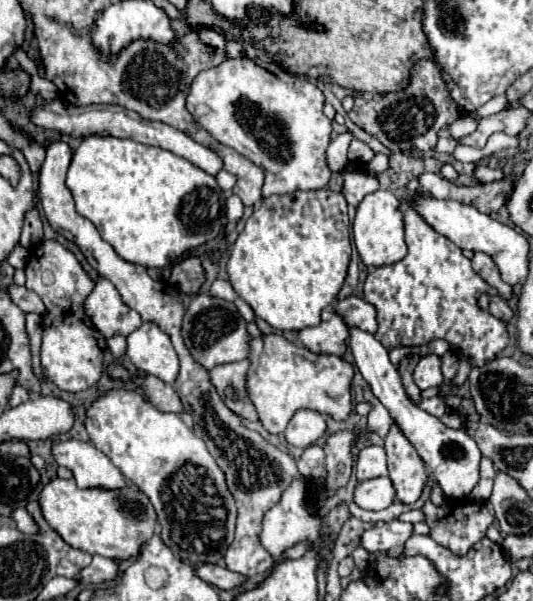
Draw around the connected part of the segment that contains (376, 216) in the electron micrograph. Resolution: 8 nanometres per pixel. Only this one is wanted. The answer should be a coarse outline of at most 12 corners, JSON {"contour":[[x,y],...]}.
{"contour":[[385,189],[357,207],[353,239],[367,267],[407,253],[401,201]]}

